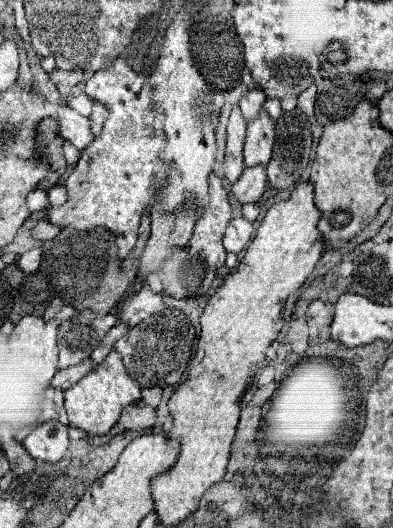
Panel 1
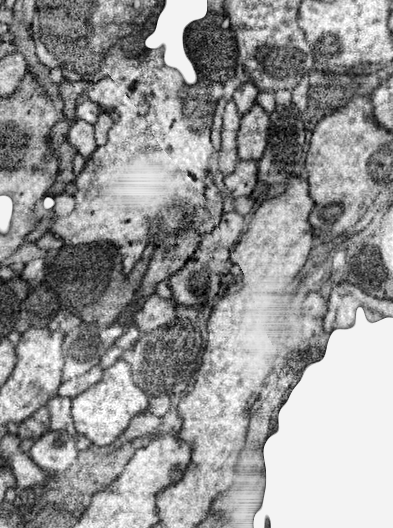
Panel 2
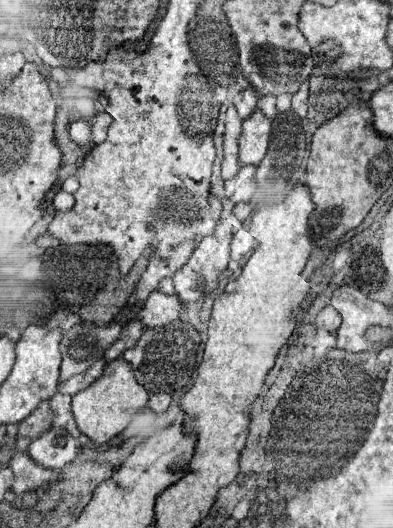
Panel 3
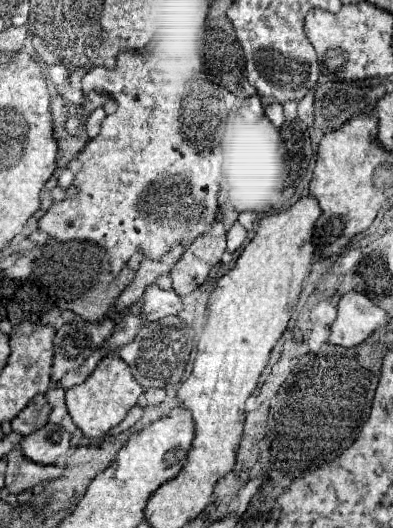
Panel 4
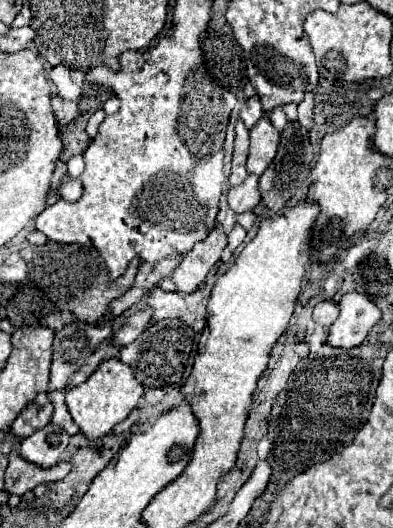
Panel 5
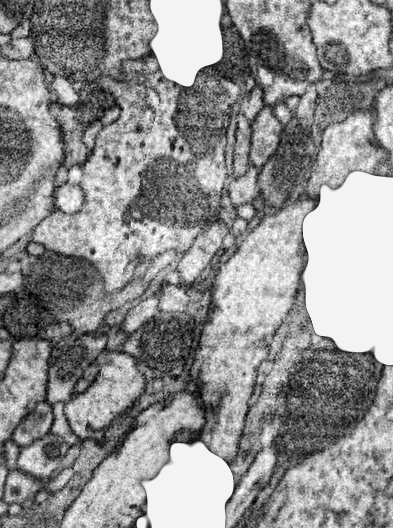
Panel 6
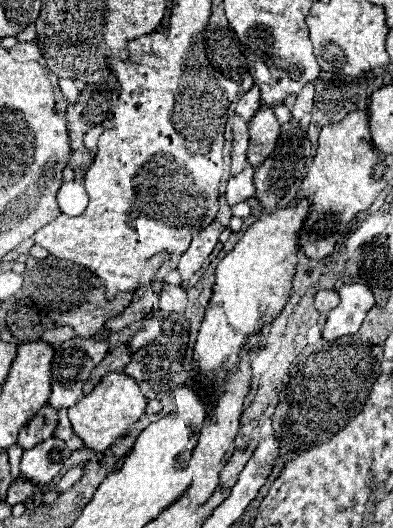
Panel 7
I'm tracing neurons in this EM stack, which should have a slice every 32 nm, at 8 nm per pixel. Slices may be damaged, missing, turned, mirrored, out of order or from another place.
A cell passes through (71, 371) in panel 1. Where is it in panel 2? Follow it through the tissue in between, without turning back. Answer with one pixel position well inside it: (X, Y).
(72, 389)

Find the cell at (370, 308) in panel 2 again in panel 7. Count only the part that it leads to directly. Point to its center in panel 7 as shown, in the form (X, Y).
(356, 300)

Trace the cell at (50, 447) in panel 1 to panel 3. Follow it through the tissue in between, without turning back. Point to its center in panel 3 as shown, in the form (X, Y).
(55, 449)

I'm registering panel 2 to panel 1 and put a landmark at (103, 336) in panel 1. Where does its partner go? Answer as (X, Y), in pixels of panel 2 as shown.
(110, 345)

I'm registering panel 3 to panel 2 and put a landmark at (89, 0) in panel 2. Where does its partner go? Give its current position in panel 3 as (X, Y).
(90, 2)

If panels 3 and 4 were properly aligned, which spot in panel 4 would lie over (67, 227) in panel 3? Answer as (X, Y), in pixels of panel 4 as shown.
(61, 221)

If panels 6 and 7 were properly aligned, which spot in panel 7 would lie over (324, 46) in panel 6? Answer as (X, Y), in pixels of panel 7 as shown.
(321, 43)

